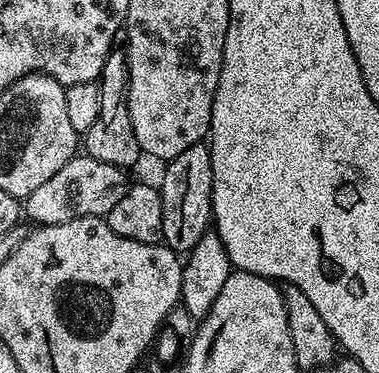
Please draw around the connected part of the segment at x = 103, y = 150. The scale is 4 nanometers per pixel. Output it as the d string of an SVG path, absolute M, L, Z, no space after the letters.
M117 46L110 51L109 57L99 77L101 85L101 101L99 102L99 118L95 118L95 126L84 133L84 151L99 162L107 162L111 166L119 166L126 170L137 159L142 159L143 153L139 142L135 138L135 130L131 126L131 114L129 113L129 98L127 89L129 86L129 66L125 62L124 47Z

